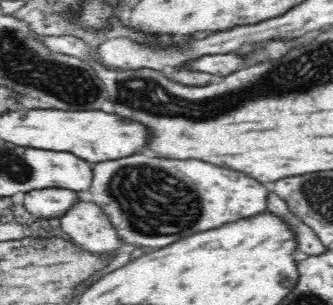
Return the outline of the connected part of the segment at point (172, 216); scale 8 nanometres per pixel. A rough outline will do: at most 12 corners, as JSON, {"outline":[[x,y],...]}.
{"outline":[[144,154],[86,198],[122,242],[164,250],[266,210],[254,178]]}

